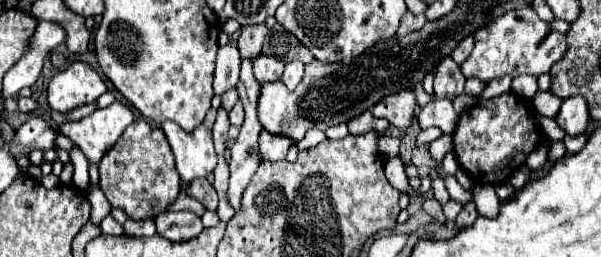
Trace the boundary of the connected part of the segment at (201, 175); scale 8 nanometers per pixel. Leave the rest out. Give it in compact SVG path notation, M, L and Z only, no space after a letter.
M172 121L162 123L162 129L172 147L180 179L184 183L192 183L194 179L208 179L216 167L216 151L210 131L200 125L192 133L184 133Z

